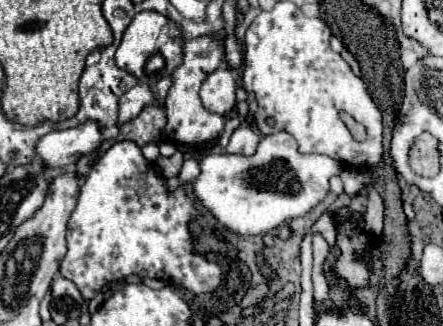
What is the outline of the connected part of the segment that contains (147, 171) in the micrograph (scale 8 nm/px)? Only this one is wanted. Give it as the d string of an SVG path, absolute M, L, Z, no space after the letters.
M116 142L94 164L80 188L78 204L68 220L68 252L60 264L60 274L78 286L84 300L92 300L106 284L128 278L130 274L166 280L170 286L182 286L192 294L212 294L222 284L222 268L194 252L188 224L198 216L200 212L186 190L182 186L168 190L166 178L162 178L156 166L144 158L138 144Z

